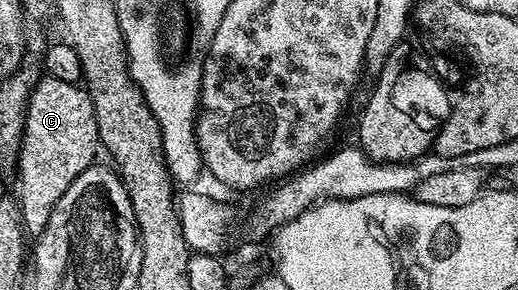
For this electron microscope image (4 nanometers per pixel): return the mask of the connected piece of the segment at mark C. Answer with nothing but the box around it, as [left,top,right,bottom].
[17,75,100,231]

